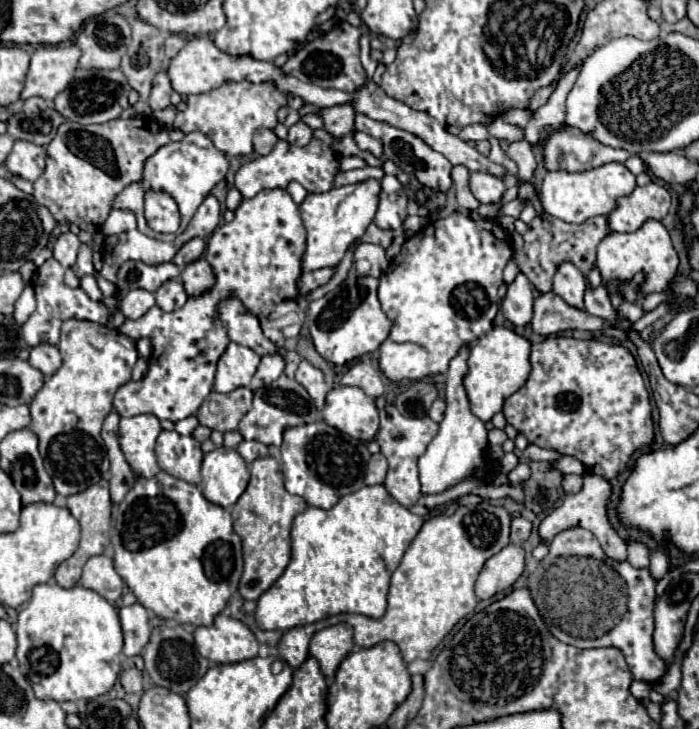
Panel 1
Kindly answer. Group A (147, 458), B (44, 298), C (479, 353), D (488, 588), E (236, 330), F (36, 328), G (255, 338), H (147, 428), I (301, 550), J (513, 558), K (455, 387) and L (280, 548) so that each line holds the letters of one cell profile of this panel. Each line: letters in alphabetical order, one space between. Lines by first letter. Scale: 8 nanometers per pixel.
A H
B F
C
D J
E G
I
K
L

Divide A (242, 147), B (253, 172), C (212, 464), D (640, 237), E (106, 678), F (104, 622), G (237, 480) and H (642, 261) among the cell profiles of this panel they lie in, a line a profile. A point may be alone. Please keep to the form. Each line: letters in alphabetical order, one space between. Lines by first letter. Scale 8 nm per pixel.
A
B
C G
D H
E F

